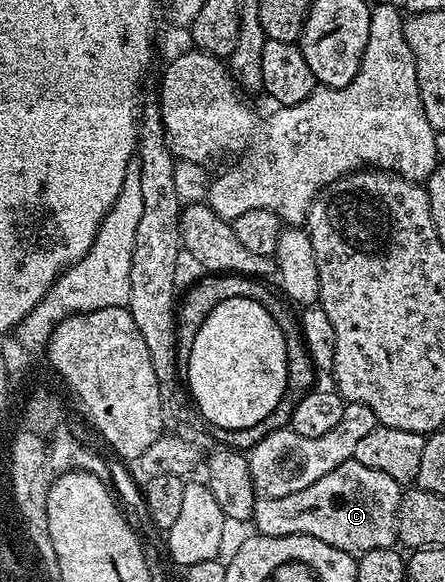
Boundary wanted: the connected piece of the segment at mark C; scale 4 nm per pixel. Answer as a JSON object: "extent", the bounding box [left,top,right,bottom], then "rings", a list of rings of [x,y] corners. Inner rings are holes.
{"extent":[251,460,402,556],"rings":[[[350,460],[327,472],[327,476],[315,480],[308,488],[291,492],[291,496],[258,498],[251,522],[257,525],[254,526],[256,533],[263,536],[315,536],[315,540],[323,540],[323,544],[331,544],[331,548],[360,556],[379,548],[390,548],[397,542],[397,509],[401,506],[402,493],[402,483],[391,480],[387,472],[375,472],[375,468],[367,468],[367,464]]]}

